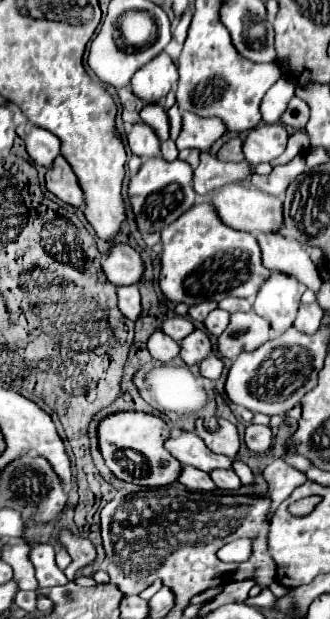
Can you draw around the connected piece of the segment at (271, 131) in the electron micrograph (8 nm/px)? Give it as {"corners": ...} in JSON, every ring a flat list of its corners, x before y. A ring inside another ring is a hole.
{"corners":[[279,123,275,125,257,125,255,129,249,131,245,145,243,145,243,153,245,159,255,167,259,163,269,163,273,159,277,159,285,147,287,147,287,129]]}

